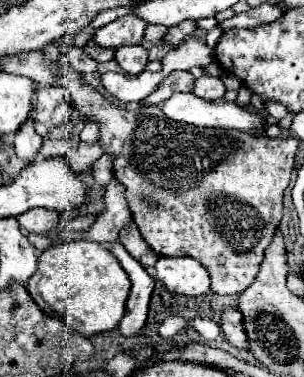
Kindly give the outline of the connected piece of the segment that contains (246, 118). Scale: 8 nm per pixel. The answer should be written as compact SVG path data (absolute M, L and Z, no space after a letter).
M174 93L162 107L162 111L174 119L196 127L218 127L218 129L238 129L250 133L252 137L260 137L264 133L266 121L250 113L236 103L218 99L204 101L192 93Z

